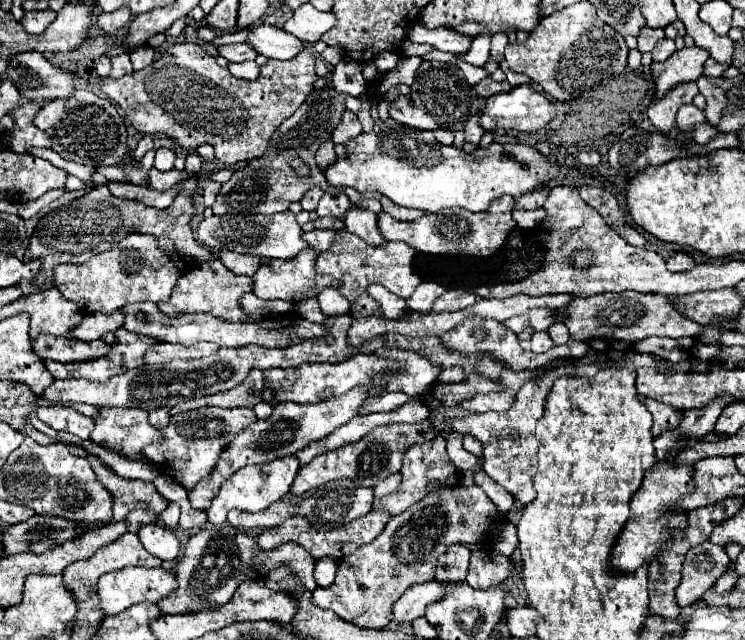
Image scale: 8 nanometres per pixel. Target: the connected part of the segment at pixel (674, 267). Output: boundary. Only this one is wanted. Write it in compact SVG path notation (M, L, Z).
M676 252L668 260L668 270L672 270L672 272L686 272L686 270L692 270L694 266L696 266L696 262L688 252Z

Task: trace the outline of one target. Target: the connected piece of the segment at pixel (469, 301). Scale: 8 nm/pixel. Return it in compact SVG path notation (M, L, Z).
M446 290L432 306L432 310L448 310L448 312L454 312L454 310L462 310L462 308L468 308L476 302L480 302L482 298L474 292L466 292L466 290Z

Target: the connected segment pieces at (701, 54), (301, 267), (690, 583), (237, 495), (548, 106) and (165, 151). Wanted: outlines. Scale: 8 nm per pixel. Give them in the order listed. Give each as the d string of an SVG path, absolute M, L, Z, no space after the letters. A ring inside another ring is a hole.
M698 46L676 50L666 62L652 64L652 78L654 78L654 98L658 102L672 86L694 82L702 76L702 66L708 60L708 52L700 50Z
M304 250L300 252L296 258L290 258L288 262L280 262L280 260L264 260L260 264L260 268L256 270L256 274L252 276L254 280L254 288L252 292L262 298L262 300L286 300L286 302L300 302L304 298L312 298L318 296L318 292L326 286L336 286L336 282L332 282L330 276L316 276L314 274L314 260L318 256L318 250Z
M702 542L688 550L682 566L682 580L676 588L678 604L684 608L702 598L702 594L728 570L728 554L722 546Z
M294 456L278 458L278 460L270 462L268 466L244 466L242 470L238 470L236 474L232 474L232 478L228 478L224 482L224 486L220 488L218 496L212 500L212 506L206 512L208 514L208 520L214 526L220 526L220 524L226 522L226 514L230 510L258 512L258 510L268 508L272 502L280 500L290 490L296 472L298 472L298 460ZM262 474L266 474L266 478Z
M522 84L522 86L512 88L510 92L502 92L502 94L488 98L486 106L480 114L480 126L490 132L494 132L496 128L504 128L504 130L516 128L518 132L536 132L536 130L544 128L554 116L556 116L554 102L550 98L542 96L540 92L536 92L530 84Z
M158 148L156 158L154 158L154 168L156 170L172 170L174 168L174 152L170 148Z

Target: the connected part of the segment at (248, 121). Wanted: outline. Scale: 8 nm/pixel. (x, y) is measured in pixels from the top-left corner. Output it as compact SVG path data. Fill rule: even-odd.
M182 42L170 46L158 60L154 60L144 70L132 72L124 78L102 80L104 94L114 100L130 120L130 124L142 134L164 134L176 140L184 150L196 150L200 144L212 144L216 150L216 158L224 166L234 166L242 160L252 160L262 156L268 148L270 136L276 126L280 126L286 118L294 114L294 110L304 102L308 92L314 88L316 72L314 72L314 54L310 50L300 52L296 58L280 62L268 60L260 68L260 76L256 80L242 80L228 72L228 68L218 66L216 58L202 50L200 44Z

